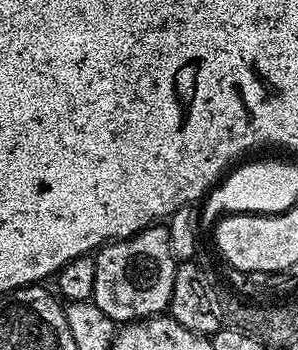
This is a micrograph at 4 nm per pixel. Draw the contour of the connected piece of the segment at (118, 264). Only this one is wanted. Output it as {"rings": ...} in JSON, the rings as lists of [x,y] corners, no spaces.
{"rings":[[[168,226],[145,227],[130,239],[115,239],[98,248],[93,256],[96,269],[94,298],[92,302],[109,317],[115,325],[125,325],[151,315],[161,315],[170,306],[176,260],[168,245]]]}

